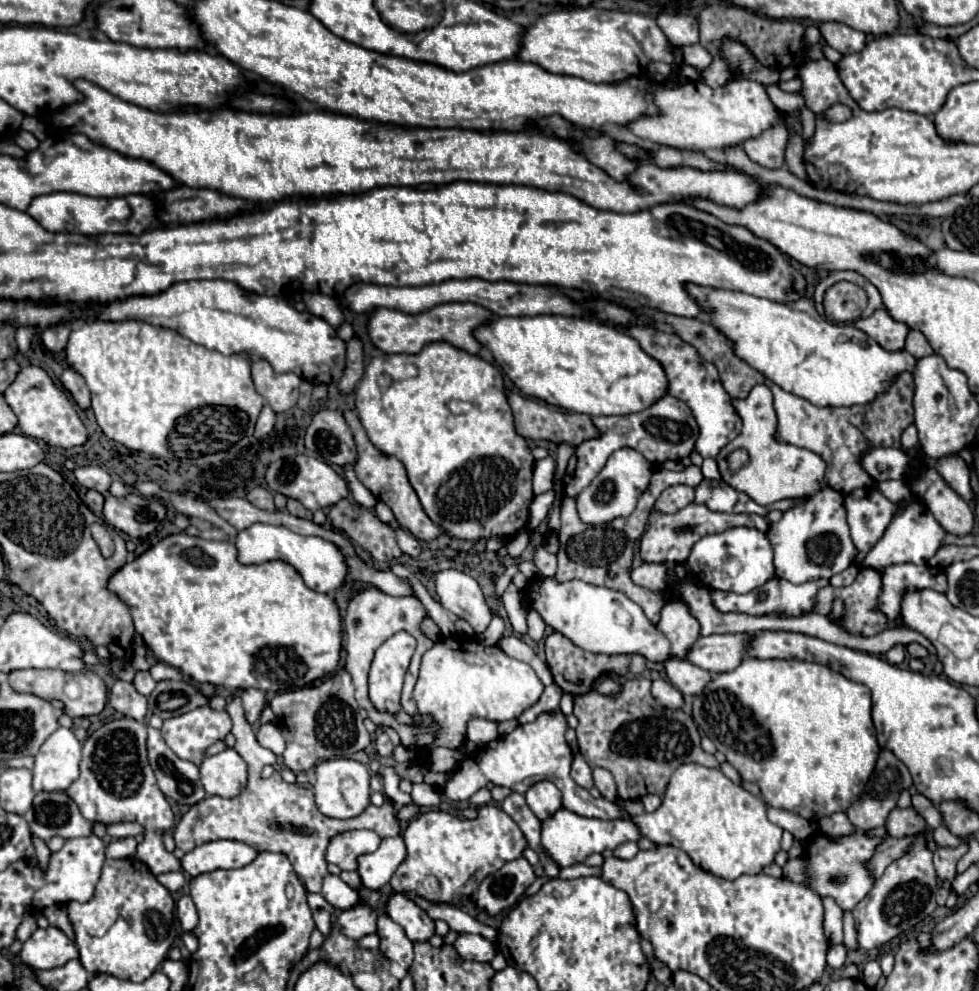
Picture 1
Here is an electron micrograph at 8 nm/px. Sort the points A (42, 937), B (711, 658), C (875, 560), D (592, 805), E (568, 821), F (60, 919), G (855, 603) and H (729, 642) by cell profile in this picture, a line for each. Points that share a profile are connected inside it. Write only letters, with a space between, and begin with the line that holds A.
A
B H
C
D
E
F
G

